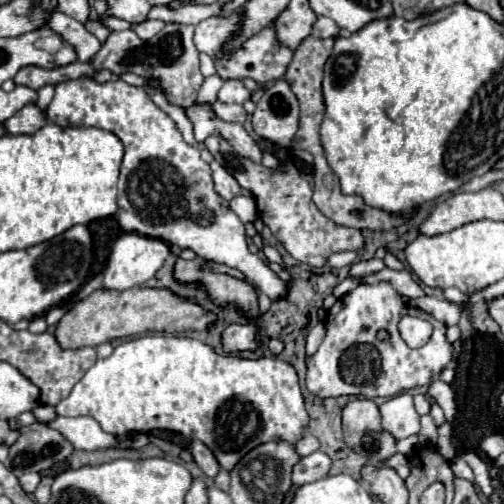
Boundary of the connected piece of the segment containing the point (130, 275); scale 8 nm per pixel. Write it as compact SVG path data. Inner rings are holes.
M134 232L122 234L112 246L112 254L110 254L110 262L108 262L106 272L104 272L102 288L104 290L128 290L128 288L136 288L136 286L144 284L160 270L168 252L170 252L168 244L160 242L158 238L144 238L144 236L134 234Z

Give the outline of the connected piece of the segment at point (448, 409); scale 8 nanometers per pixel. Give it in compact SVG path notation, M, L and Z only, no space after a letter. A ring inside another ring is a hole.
M434 380L430 386L428 386L428 394L430 394L430 398L434 398L436 402L438 402L438 406L444 410L444 414L446 414L446 420L450 422L452 418L454 418L454 414L456 414L456 402L454 402L454 392L452 392L452 388L446 384L446 382L442 382L442 380Z

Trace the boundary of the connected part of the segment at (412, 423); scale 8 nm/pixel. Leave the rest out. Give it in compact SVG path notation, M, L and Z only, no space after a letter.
M402 392L380 406L382 428L390 432L396 440L412 436L420 430L420 416L414 410L412 394Z

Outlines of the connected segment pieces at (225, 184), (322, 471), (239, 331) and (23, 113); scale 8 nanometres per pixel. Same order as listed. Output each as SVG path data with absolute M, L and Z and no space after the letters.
M216 160L210 162L210 168L212 168L212 176L214 176L214 190L224 200L232 200L238 194L246 194L244 188L240 188L240 184L234 180L234 176L230 176Z
M316 450L316 452L308 454L308 458L300 458L300 462L294 466L292 484L302 486L308 482L316 482L316 480L328 476L330 466L332 466L332 460L324 452Z
M228 324L222 332L222 348L226 354L238 354L238 352L254 352L260 348L260 342L256 340L258 324Z
M24 106L20 112L16 112L12 118L4 122L6 132L10 134L34 134L48 122L46 114L36 106Z

